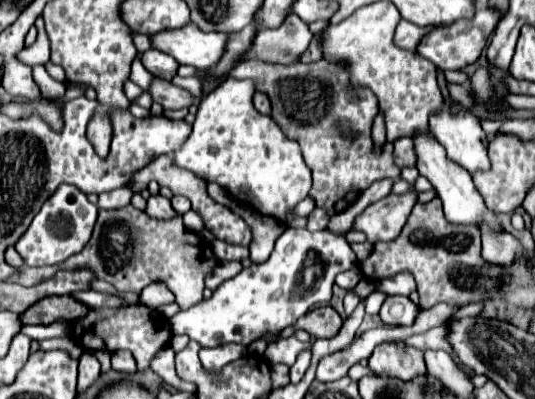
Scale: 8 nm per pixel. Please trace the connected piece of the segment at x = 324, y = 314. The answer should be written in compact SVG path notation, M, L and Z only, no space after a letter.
M317 306L309 314L305 314L295 326L307 330L309 334L315 334L317 338L333 338L341 330L343 320L335 308Z

